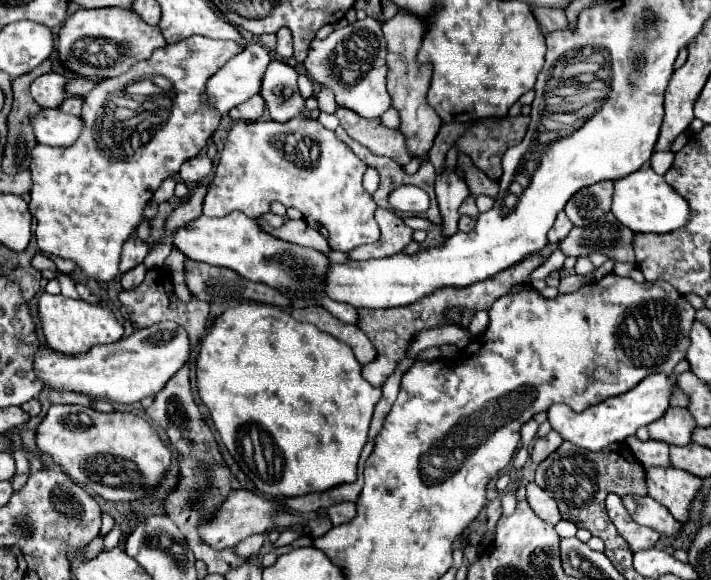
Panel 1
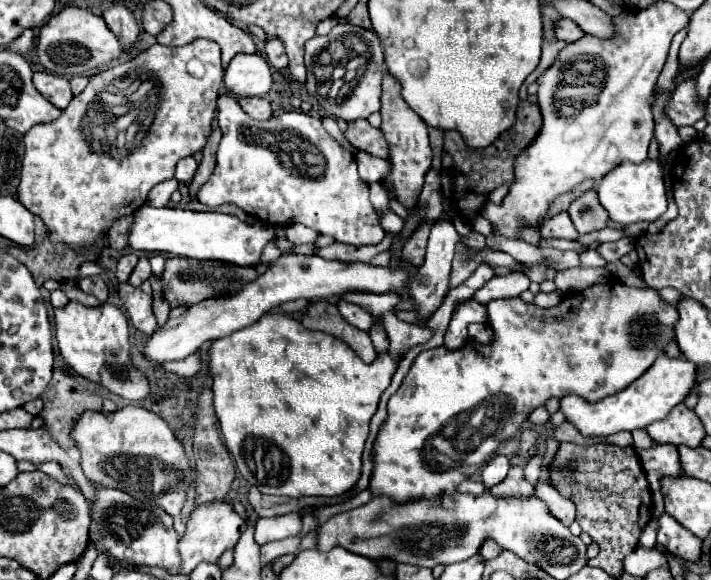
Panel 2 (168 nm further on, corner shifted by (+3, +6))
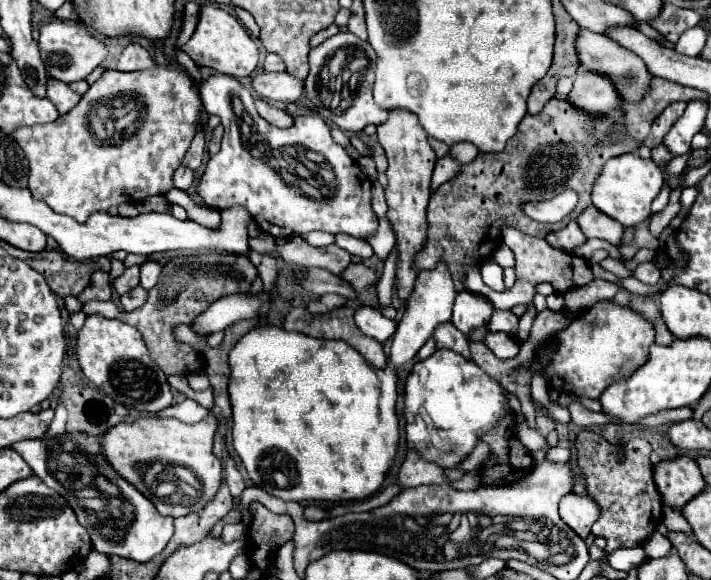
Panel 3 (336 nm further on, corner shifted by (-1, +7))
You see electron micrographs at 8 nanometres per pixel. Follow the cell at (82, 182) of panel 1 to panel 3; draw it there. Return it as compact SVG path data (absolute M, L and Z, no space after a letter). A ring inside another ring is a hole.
M154 65L152 69L142 69L142 71L130 71L130 73L124 73L124 71L116 71L116 69L108 69L108 71L104 71L102 73L102 77L82 95L82 99L80 99L80 103L72 109L72 111L68 111L66 115L60 115L54 123L48 123L48 125L32 125L32 127L24 127L24 129L16 129L16 133L12 133L12 137L18 141L18 145L24 149L24 153L26 153L26 159L28 159L28 163L30 163L30 177L28 177L28 189L30 189L30 193L32 193L32 197L36 199L36 201L44 201L46 205L50 205L56 213L64 213L64 215L68 215L68 217L72 217L72 219L76 219L76 221L88 221L88 217L92 215L92 213L98 213L98 211L108 211L110 207L118 207L120 203L134 203L134 199L136 197L150 197L150 195L164 195L168 189L172 189L174 187L174 183L172 183L172 175L174 175L174 171L182 165L182 159L184 159L184 155L186 155L186 151L188 151L188 147L190 147L190 143L192 143L192 139L194 139L194 135L196 135L196 127L198 127L198 123L200 123L200 117L202 117L202 101L200 101L200 83L190 75L190 71L186 69L186 67L168 67L168 65ZM118 93L132 93L134 97L138 97L138 101L144 105L144 109L146 109L146 113L142 115L142 125L136 129L136 133L134 135L130 135L128 139L124 139L124 141L120 141L120 143L114 143L114 145L110 145L110 143L96 143L96 139L94 139L94 135L90 133L90 121L88 121L88 115L90 115L90 111L94 109L94 105L98 103L98 101L106 101L106 99L112 99L112 97L116 97Z

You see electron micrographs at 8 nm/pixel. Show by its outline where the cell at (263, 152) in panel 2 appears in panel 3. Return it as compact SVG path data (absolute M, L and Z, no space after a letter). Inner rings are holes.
M228 75L206 79L200 93L204 109L218 115L224 127L222 147L208 161L198 181L198 195L212 209L222 211L240 205L254 219L274 225L262 227L272 237L306 235L308 231L320 229L332 235L348 233L358 239L368 239L378 231L378 217L370 205L372 181L332 141L330 127L320 115L298 115L292 127L278 129L256 113L252 93ZM320 167L328 167L324 171L328 177L320 173Z

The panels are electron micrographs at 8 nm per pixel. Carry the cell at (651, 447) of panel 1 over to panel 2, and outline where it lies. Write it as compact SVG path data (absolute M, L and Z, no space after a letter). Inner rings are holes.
M654 444L650 450L638 450L638 456L642 460L642 468L644 468L646 478L650 482L654 512L656 512L656 516L660 516L660 514L664 514L664 494L662 494L660 480L666 476L676 478L676 476L684 474L682 466L680 466L678 448Z

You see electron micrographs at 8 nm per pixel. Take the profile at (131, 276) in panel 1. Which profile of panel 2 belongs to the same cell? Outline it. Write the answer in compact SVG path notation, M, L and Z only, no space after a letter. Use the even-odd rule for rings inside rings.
M142 256L140 258L140 262L136 264L136 268L134 268L134 272L132 272L132 276L130 276L130 284L132 286L140 286L144 280L148 280L152 276L152 270L150 270L150 262L148 262L148 258L146 256Z

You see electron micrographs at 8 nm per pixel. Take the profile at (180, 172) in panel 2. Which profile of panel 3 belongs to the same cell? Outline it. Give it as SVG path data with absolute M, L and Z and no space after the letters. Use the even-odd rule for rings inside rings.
M178 167L176 169L176 173L174 173L174 185L178 187L178 189L188 189L190 185L192 185L192 181L194 181L194 171L190 169L190 167Z

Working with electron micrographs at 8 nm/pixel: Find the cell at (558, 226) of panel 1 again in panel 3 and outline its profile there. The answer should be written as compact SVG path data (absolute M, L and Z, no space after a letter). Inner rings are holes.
M570 221L564 229L548 233L548 235L546 235L546 241L548 241L552 247L556 247L556 249L570 251L570 249L582 245L582 243L586 241L586 237L584 237L584 233L580 231L578 223L576 223L576 221Z

